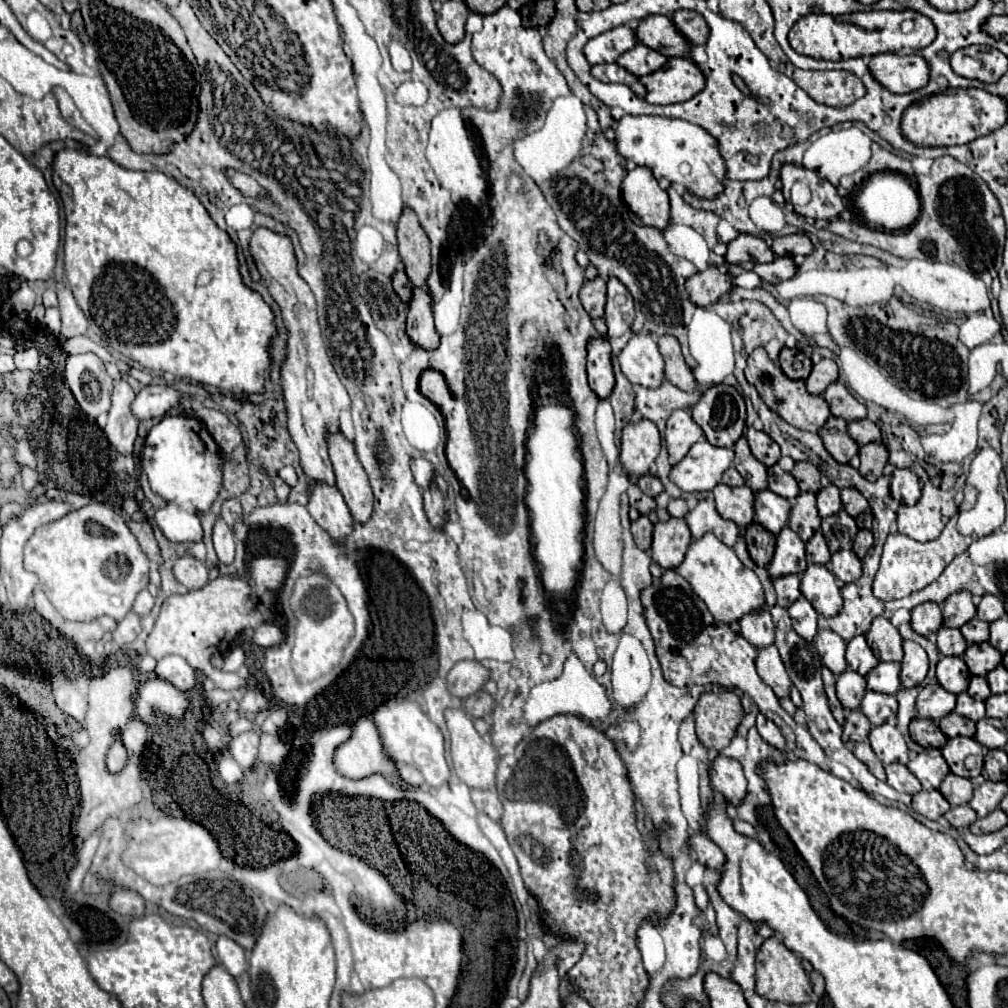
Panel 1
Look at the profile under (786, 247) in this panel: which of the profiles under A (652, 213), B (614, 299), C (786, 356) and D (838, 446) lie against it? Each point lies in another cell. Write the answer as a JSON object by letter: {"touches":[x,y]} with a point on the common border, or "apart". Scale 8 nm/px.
{"A":"apart","B":"apart","C":"apart","D":"apart"}

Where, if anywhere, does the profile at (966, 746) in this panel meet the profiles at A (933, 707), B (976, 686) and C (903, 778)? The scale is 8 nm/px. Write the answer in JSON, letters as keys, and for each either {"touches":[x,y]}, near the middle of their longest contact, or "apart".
{"A":"apart","B":"apart","C":"apart"}

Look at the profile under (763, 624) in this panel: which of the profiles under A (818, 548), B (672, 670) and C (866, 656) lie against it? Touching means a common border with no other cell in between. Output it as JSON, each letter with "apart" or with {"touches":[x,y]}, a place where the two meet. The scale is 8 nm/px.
{"A":"apart","B":{"touches":[748,642]},"C":"apart"}

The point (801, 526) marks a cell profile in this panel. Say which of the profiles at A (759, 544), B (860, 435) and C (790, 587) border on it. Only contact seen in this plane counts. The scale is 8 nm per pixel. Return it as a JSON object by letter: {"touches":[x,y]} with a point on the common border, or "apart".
{"A":"apart","B":"apart","C":"apart"}

